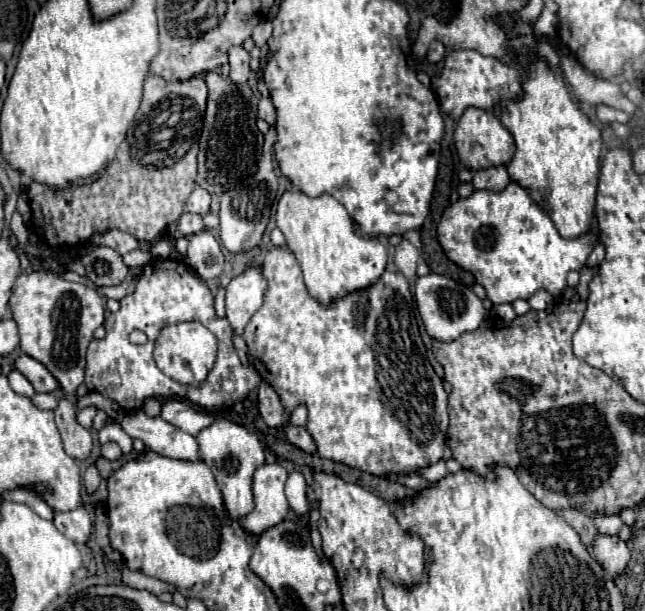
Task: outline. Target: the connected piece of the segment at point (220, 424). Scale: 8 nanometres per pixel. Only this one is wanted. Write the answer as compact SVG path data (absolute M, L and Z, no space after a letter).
M216 417L208 429L202 429L196 435L198 447L200 447L200 459L212 469L212 475L216 483L220 485L222 497L224 497L224 509L228 509L230 517L242 519L252 509L252 475L254 471L264 465L264 447L258 441L258 437L250 431L246 431L242 425L236 425L228 419Z

